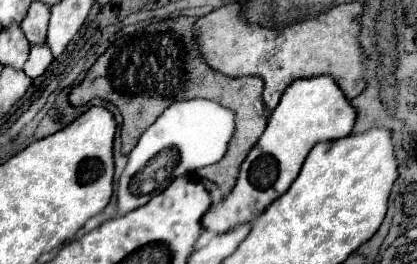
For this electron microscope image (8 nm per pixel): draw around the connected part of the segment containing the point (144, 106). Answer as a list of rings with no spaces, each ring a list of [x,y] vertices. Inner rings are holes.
[[[176,17],[160,23],[152,23],[144,27],[142,31],[136,31],[134,35],[118,37],[88,69],[84,81],[70,91],[70,105],[86,105],[92,97],[98,97],[102,101],[108,101],[118,107],[122,115],[122,155],[128,155],[136,143],[138,137],[162,115],[162,111],[172,101],[184,101],[184,99],[210,99],[220,103],[222,107],[228,107],[236,113],[236,131],[230,139],[228,151],[220,163],[212,167],[202,167],[196,171],[198,179],[208,179],[216,185],[228,185],[236,181],[238,167],[248,155],[248,151],[256,145],[258,137],[264,133],[268,123],[268,111],[262,103],[262,89],[264,83],[258,77],[226,77],[218,71],[212,71],[198,53],[192,25],[194,17]]]

